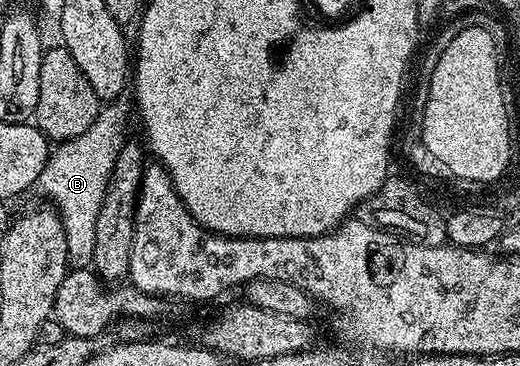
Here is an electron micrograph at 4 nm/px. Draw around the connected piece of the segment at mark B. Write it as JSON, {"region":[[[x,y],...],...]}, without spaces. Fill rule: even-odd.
{"region":[[[126,88],[115,100],[101,105],[100,115],[78,136],[69,142],[61,142],[49,153],[48,163],[42,168],[38,190],[49,198],[59,214],[68,245],[68,257],[73,263],[88,264],[94,252],[94,224],[98,224],[98,212],[106,196],[108,181],[116,163],[116,157],[126,141],[128,117],[135,113],[135,93]]]}

